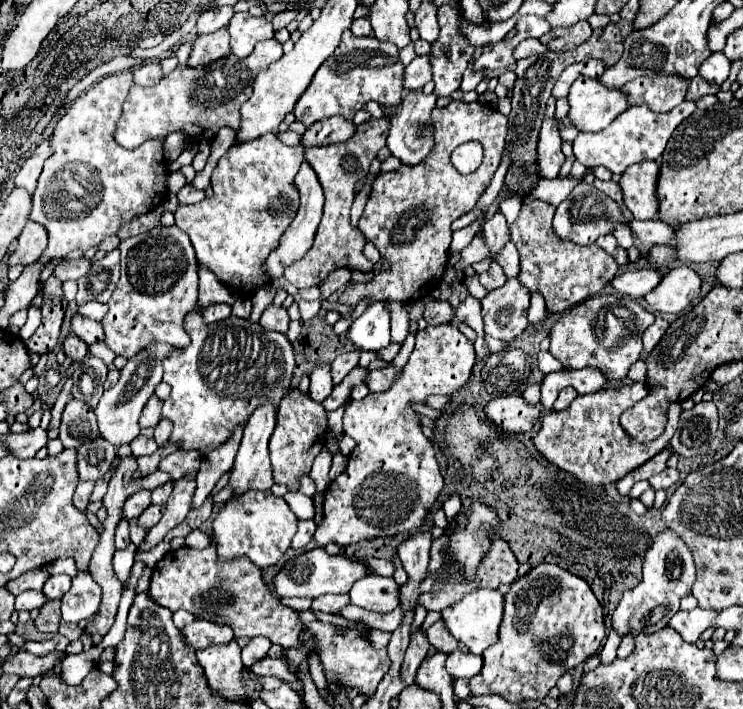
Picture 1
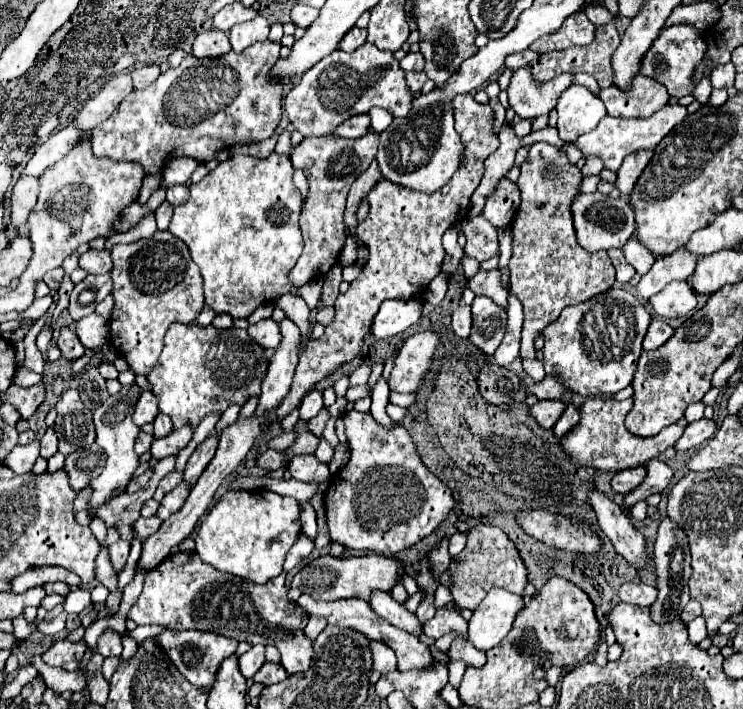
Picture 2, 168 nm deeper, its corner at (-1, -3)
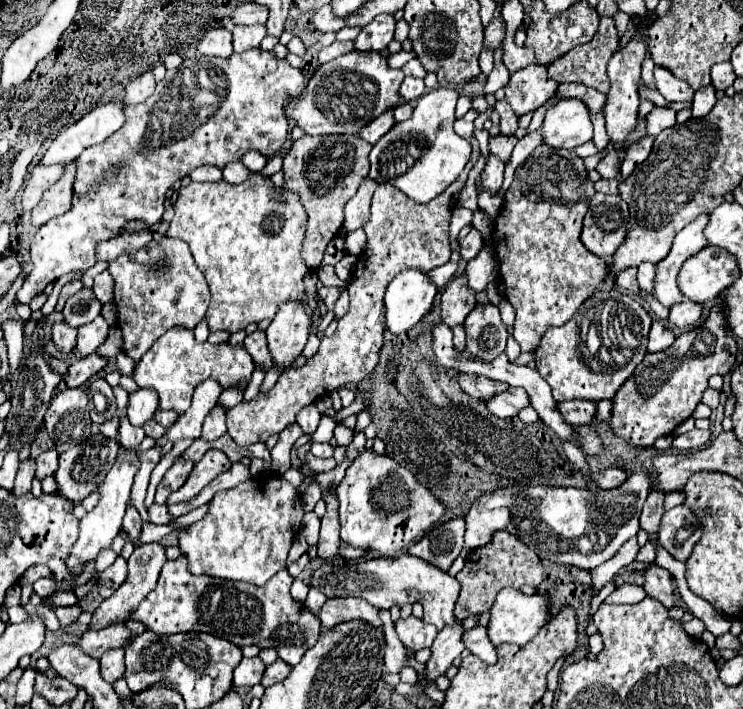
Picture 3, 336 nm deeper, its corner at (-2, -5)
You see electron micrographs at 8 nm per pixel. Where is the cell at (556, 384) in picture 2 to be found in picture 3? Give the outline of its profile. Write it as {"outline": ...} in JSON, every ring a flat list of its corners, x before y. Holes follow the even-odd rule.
{"outline":[[508,388,506,392,492,396,484,404,492,416,510,418,510,416,516,416,524,406,528,406,530,400,522,388]]}

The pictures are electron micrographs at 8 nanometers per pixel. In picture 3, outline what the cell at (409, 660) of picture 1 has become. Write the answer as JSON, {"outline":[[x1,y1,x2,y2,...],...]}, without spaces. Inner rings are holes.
{"outline":[[452,518,434,526,416,544,408,546,408,554,430,560,440,570,448,570,464,548,464,518]]}

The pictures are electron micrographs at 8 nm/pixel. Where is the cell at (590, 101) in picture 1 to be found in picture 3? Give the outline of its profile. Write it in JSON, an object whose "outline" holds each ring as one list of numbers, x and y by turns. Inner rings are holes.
{"outline":[[576,98,560,100,546,110,542,122,542,140,552,148,574,150,592,138,590,112]]}

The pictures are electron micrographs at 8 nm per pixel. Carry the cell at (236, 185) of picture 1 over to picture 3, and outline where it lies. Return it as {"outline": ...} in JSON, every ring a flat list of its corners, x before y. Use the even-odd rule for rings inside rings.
{"outline":[[252,174,244,184,232,186,224,180,216,184,196,184,190,182,178,190,178,200,174,202,174,218,170,222,168,236,180,238,190,246,196,266,206,276,210,286,210,306,204,316,210,332,228,330,238,332,248,324,258,324,260,320,272,320,278,306,286,302,286,298,298,298,302,294,304,284,302,278,308,272,302,260,302,240,306,232,306,212,298,202,296,194,284,190,286,200,274,202,272,198,272,182,260,174]]}

